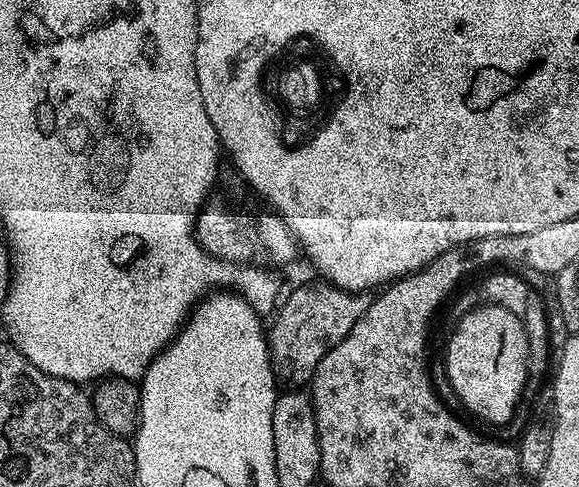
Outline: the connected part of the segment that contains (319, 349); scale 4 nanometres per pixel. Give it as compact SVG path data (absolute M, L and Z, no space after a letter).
M325 281L317 282L306 283L303 287L296 288L287 299L285 296L280 310L273 316L272 322L274 324L271 327L269 324L268 327L270 364L274 367L274 374L279 380L291 379L294 382L291 384L294 385L309 384L320 365L320 361L333 347L340 345L340 341L344 341L344 337L348 337L352 325L356 325L358 318L370 307L371 296L369 294L345 291Z

